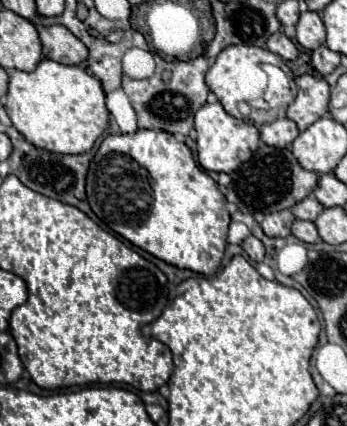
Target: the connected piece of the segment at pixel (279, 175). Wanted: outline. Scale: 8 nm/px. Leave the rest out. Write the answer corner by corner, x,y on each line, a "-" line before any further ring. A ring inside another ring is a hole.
260,143
252,159
244,163
238,171
234,171
230,177
232,185
226,193
226,199
234,201
242,211
246,209
248,213
276,213
282,209
290,209
298,201
308,197
318,183
318,175
314,171
302,169
292,155
292,149
278,149
266,143

